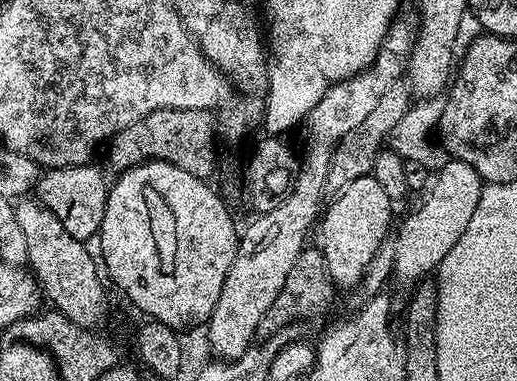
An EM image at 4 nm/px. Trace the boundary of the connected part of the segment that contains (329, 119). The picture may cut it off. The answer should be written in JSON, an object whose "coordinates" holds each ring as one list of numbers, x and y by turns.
{"coordinates":[[394,19,389,25,385,41,370,67,357,76,332,84,327,94,319,98,317,105,303,121,305,156,303,152,299,160,297,181,274,203,277,204,274,208,267,209,240,233,235,262,231,262,231,270,227,270,223,294,219,294,219,302,207,321,209,348,214,352,214,357,238,360,248,348,254,347,258,339,257,327,259,322,263,322,263,314,267,314,271,302,279,298,279,290,283,290,283,282,287,282,287,274,291,274,291,266,295,266,295,258,299,258,302,248,306,247,308,240,305,239,309,231,312,228,314,231,319,209,327,196,327,166,331,166,331,154,335,154,335,146,339,146,342,138,352,128,359,126,367,114,371,114,371,109,379,103,379,94,384,94,391,85,398,83,406,71,411,47,411,24,401,19]]}

